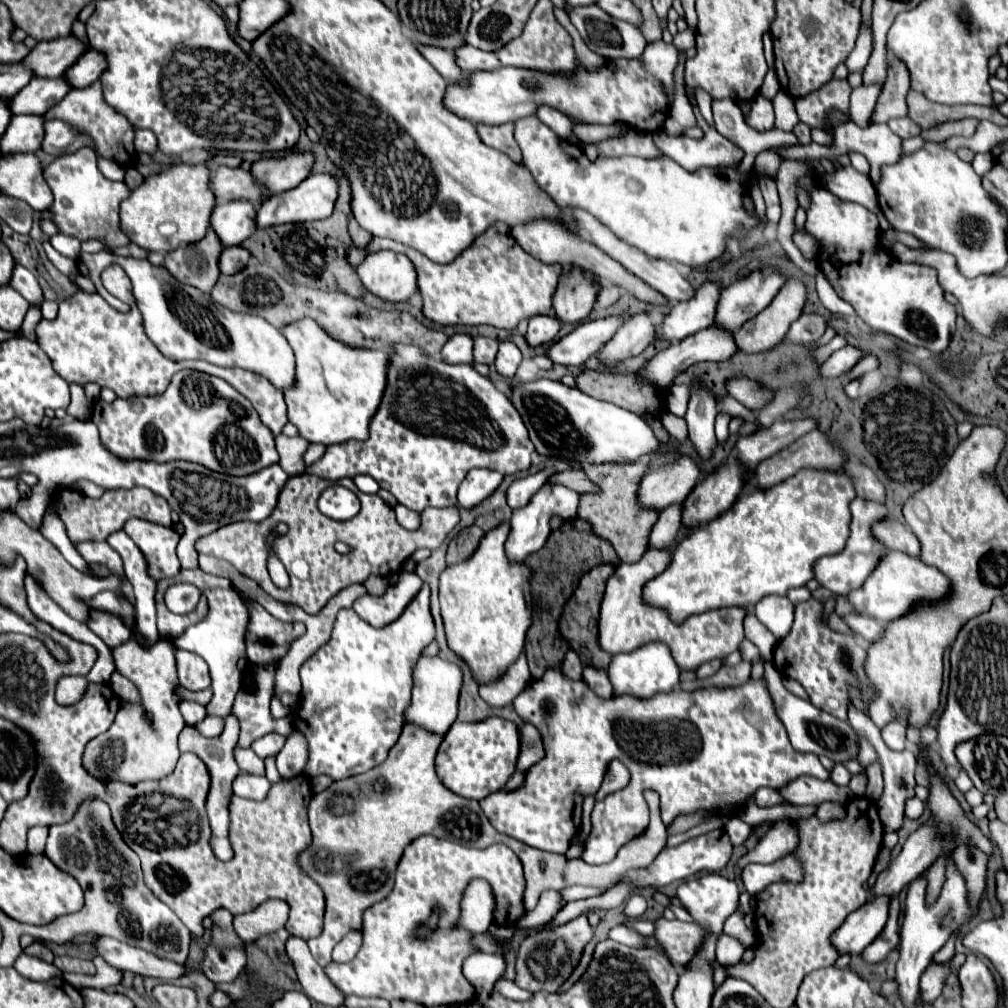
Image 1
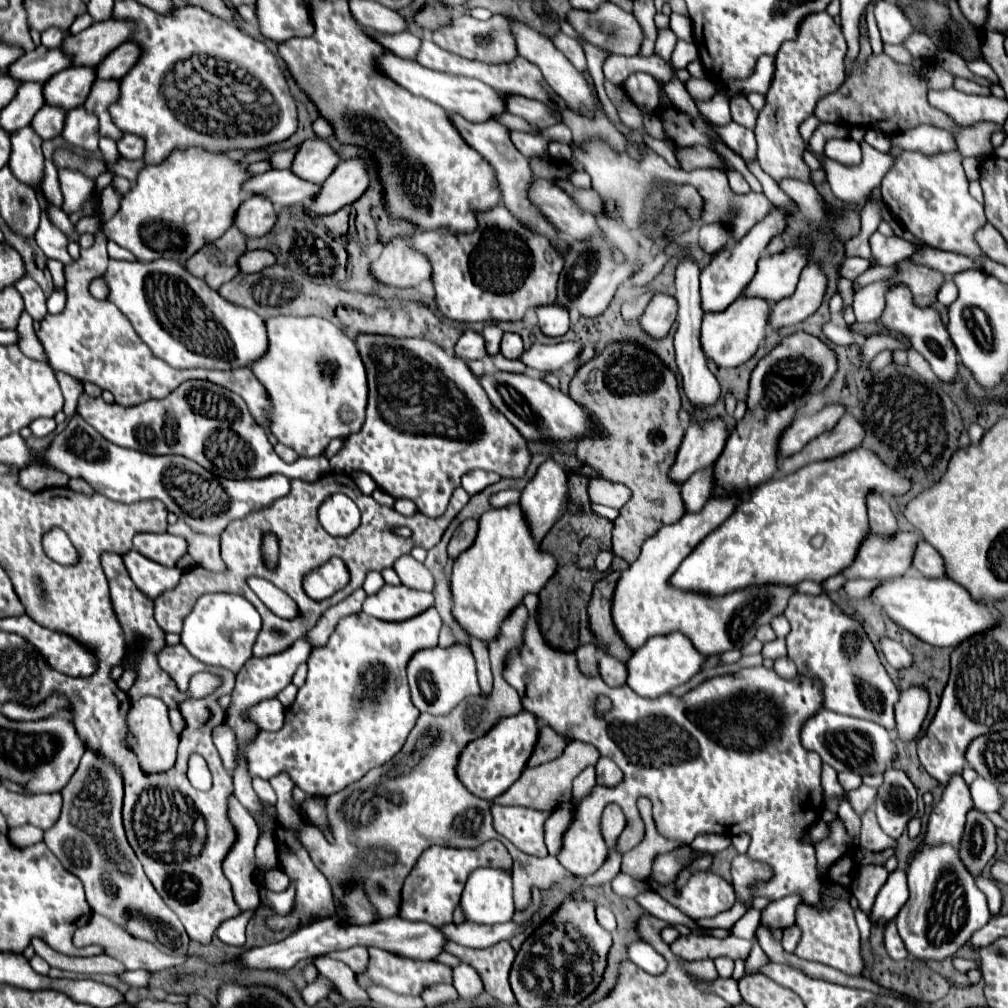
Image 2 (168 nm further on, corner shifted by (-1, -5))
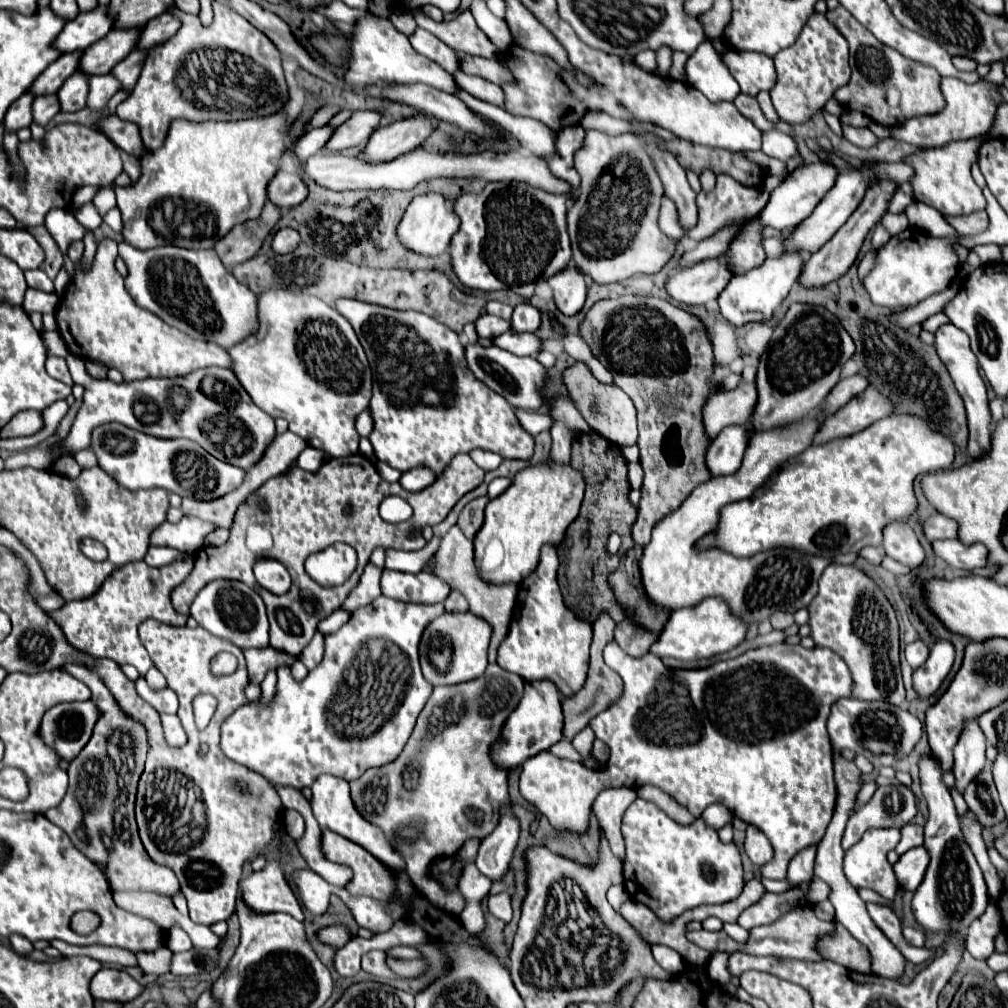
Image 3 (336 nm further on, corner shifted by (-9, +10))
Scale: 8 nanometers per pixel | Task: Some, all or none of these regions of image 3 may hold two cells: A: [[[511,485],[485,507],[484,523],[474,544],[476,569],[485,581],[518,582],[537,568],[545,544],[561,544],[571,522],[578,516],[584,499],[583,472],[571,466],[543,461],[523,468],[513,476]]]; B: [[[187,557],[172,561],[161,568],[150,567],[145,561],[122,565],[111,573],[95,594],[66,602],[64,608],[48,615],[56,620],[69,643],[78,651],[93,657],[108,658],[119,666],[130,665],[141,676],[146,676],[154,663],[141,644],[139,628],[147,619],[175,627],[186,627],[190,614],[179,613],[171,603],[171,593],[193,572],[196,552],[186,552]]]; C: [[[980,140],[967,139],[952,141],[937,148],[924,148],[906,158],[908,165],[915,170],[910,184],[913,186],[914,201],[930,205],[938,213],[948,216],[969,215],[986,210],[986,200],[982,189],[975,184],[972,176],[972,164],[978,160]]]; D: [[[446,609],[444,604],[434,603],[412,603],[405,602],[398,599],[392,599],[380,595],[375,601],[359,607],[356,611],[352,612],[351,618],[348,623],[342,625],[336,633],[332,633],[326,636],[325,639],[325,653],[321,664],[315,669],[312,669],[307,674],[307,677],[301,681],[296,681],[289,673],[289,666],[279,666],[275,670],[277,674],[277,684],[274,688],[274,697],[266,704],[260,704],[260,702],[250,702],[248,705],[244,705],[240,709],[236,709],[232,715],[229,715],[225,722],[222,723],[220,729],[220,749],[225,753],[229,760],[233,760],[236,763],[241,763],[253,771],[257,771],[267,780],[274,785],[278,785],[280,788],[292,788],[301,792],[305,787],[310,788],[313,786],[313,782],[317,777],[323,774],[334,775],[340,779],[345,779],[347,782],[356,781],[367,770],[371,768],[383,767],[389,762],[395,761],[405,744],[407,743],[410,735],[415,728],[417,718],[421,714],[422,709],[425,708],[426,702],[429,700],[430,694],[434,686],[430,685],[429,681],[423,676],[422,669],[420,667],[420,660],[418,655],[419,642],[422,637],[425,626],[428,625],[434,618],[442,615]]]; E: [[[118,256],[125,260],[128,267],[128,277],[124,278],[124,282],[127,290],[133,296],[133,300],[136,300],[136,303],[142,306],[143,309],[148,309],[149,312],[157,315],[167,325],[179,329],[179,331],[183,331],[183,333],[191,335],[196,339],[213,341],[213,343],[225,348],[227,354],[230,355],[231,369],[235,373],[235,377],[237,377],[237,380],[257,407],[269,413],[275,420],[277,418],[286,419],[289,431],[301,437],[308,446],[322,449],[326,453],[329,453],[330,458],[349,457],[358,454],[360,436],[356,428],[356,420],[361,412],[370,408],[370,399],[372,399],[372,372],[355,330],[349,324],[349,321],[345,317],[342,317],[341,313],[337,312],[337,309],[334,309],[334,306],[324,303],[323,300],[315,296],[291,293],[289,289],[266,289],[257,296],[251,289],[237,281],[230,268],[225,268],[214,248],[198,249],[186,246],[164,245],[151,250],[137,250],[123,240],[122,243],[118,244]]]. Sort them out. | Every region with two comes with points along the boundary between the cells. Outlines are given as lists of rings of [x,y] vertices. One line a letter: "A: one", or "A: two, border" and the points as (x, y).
A: one
B: one
C: one
D: one
E: two, border (258, 296), (256, 298), (257, 328), (238, 340), (227, 350)

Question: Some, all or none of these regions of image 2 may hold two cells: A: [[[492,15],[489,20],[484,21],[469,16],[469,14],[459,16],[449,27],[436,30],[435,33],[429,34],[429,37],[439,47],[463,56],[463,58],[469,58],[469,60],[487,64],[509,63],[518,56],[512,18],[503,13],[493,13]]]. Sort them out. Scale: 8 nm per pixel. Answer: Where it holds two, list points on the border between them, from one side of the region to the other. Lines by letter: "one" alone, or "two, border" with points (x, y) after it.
A: one

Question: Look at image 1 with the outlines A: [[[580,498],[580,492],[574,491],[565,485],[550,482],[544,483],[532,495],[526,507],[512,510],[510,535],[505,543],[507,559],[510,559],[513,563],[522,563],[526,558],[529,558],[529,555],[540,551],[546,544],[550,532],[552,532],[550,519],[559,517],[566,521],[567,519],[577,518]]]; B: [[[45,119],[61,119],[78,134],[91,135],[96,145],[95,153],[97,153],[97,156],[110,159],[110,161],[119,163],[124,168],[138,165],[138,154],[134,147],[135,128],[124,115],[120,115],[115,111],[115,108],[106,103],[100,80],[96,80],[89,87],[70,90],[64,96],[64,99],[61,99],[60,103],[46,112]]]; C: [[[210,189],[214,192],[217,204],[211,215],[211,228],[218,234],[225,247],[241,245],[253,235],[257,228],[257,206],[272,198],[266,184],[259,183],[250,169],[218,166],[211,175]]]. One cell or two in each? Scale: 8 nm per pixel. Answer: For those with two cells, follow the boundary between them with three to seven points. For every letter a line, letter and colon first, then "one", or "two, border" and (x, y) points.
A: one
B: one
C: two, border (217, 202), (245, 199), (250, 200), (256, 206)

